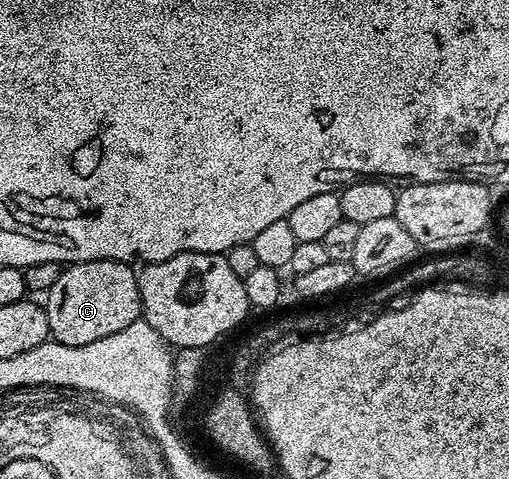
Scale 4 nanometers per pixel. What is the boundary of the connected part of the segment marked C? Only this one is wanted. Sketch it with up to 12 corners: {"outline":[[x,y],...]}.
{"outline":[[76,261],[47,290],[54,340],[97,343],[142,318],[125,261]]}

